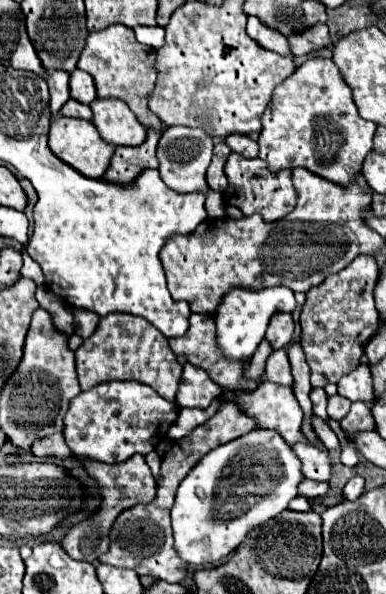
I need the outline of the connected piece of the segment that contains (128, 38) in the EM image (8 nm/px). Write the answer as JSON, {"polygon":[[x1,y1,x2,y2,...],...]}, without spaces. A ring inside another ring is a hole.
{"polygon":[[113,24,105,30,91,32,87,36,87,44,79,56,77,68,85,70,87,74,93,76,93,82,97,86,97,98,123,100,147,130,161,132,167,128,167,126,163,126,163,122,159,122,159,118,155,118,155,114,149,112,149,104,147,104,151,88,155,88,155,78,157,78,155,50,139,44,131,28,127,28,123,24]]}

